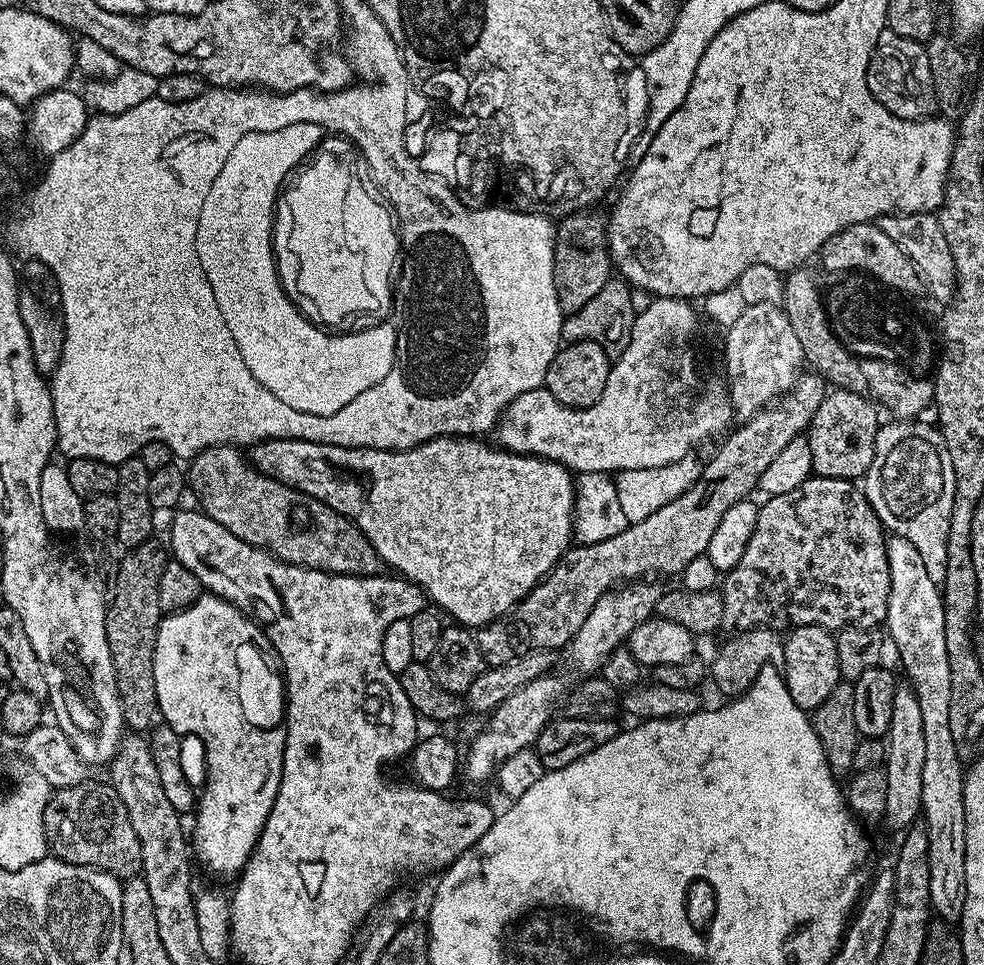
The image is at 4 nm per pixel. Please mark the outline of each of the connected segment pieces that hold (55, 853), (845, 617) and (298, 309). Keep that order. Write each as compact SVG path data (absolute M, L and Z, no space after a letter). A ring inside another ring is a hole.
M92 783L55 789L49 798L44 815L44 833L51 855L55 859L65 860L67 864L81 864L87 868L96 868L100 872L108 872L121 882L137 879L142 873L142 842L138 842L138 834L134 834L130 814L126 814L126 806L122 798L118 798L111 783Z
M809 476L802 486L794 486L794 490L786 490L786 494L769 496L759 505L758 522L754 526L754 534L750 534L750 542L746 542L746 550L722 580L722 595L724 598L724 624L732 630L747 630L749 628L774 628L788 630L798 626L822 626L829 630L851 628L853 626L880 626L888 618L888 595L890 594L890 566L888 565L888 541L886 529L876 517L876 512L870 506L863 487L857 486L851 480L839 480L829 476Z
M346 138L338 142L328 142L328 144L310 144L306 146L304 156L301 157L298 166L292 170L288 178L278 186L278 218L280 218L280 234L274 238L274 232L268 230L268 251L269 259L272 263L273 275L276 286L280 290L280 295L284 296L292 311L296 312L300 320L304 320L313 331L329 339L347 339L352 336L363 335L368 332L375 332L378 328L390 328L394 334L394 312L390 312L388 306L388 276L390 274L390 262L394 256L394 232L388 222L388 208L390 208L390 198L384 184L377 179L376 170L366 164L362 166L362 146L356 138Z

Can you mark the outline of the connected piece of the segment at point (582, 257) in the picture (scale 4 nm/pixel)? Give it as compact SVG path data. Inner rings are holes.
M596 210L575 212L573 216L563 217L559 224L554 232L554 290L558 294L558 306L567 314L582 310L582 306L606 286L613 275L614 265L612 255L608 253L608 221L603 215L600 217Z

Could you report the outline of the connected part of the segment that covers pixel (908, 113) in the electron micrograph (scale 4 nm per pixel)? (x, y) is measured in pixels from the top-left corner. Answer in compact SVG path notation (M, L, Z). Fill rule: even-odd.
M884 31L868 63L868 85L878 102L903 120L922 120L937 111L927 47L921 41ZM933 111L933 112L932 112Z

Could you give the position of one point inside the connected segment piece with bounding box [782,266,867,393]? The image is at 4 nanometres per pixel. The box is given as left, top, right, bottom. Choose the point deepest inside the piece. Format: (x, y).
(827, 356)

